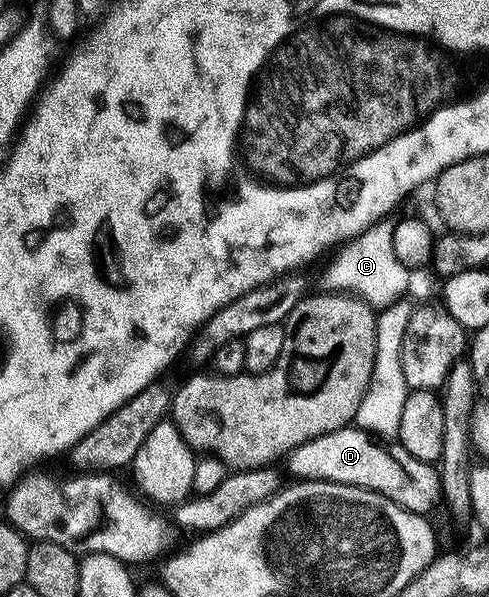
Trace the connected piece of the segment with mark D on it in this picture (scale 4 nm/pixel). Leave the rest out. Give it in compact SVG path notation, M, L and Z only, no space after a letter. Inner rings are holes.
M337 430L300 444L291 454L286 455L284 465L294 477L291 479L370 490L373 494L379 494L396 505L411 510L413 514L429 515L429 510L438 500L440 502L442 484L439 471L431 463L416 460L401 444L395 445L394 451L385 450L381 445L385 446L365 430Z

